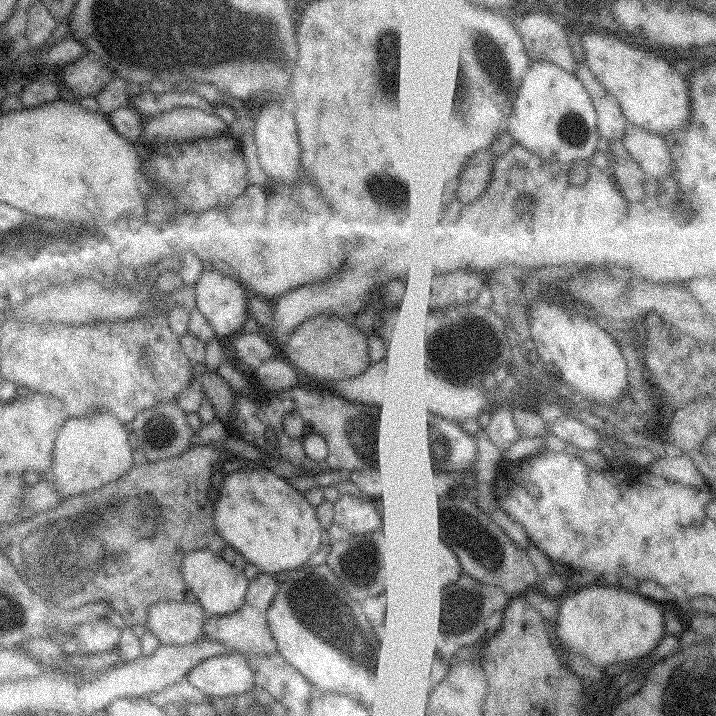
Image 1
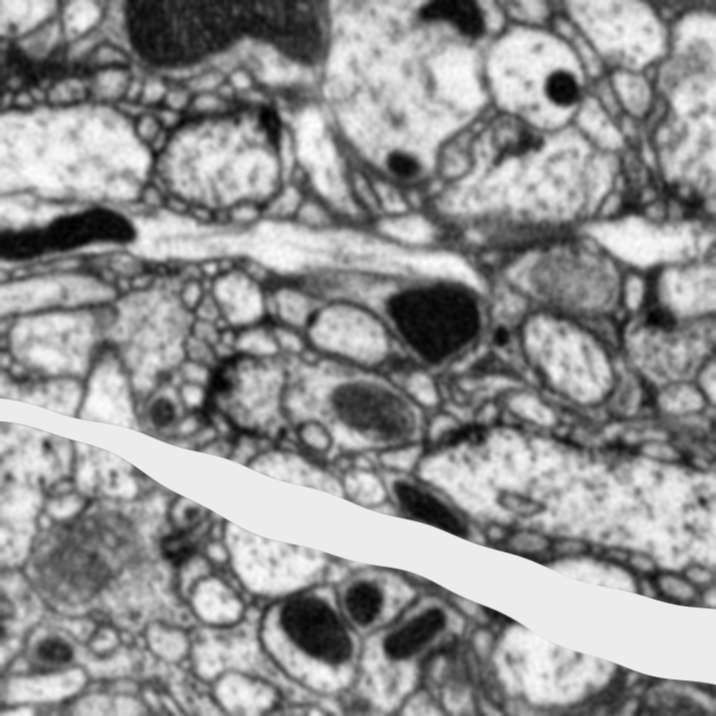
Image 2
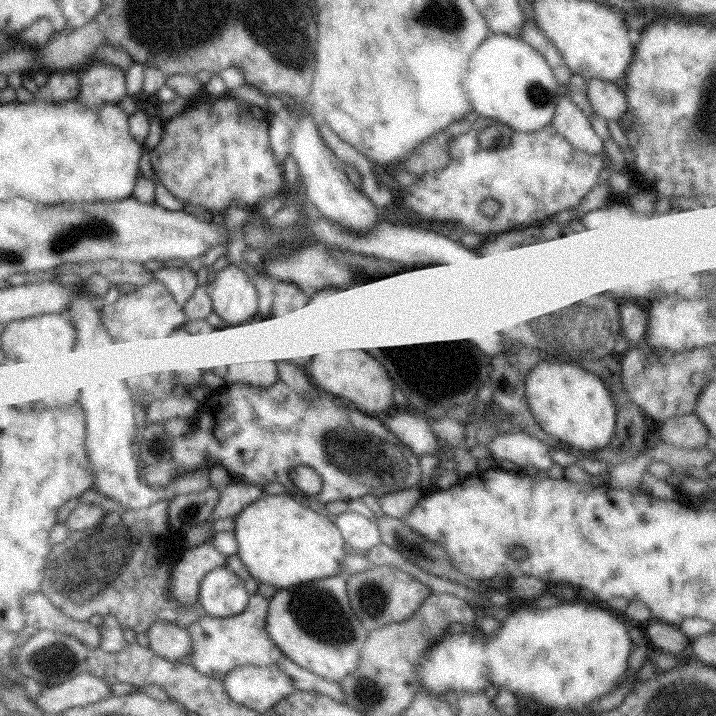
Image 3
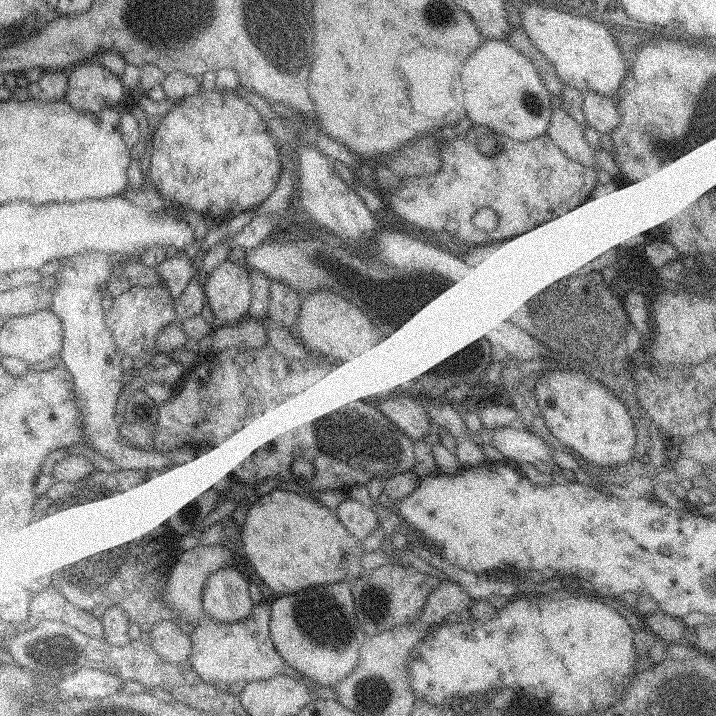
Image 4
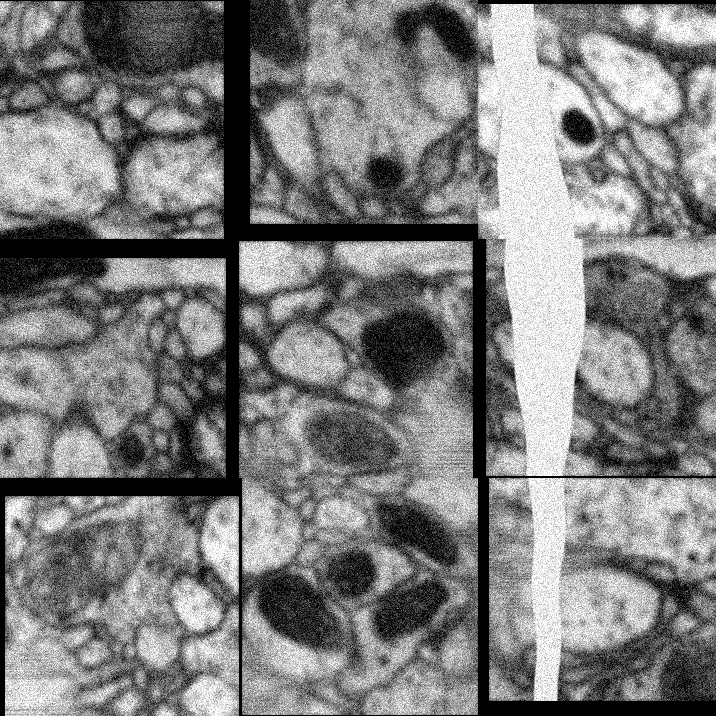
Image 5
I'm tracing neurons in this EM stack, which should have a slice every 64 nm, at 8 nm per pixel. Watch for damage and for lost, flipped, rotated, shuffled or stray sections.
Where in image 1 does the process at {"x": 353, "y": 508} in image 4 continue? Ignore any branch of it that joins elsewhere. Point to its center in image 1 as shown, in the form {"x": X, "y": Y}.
{"x": 358, "y": 516}

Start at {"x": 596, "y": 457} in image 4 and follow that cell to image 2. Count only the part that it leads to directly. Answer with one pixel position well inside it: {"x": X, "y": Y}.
{"x": 571, "y": 362}

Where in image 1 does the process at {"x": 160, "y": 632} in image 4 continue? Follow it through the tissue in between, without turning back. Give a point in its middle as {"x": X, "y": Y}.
{"x": 175, "y": 623}

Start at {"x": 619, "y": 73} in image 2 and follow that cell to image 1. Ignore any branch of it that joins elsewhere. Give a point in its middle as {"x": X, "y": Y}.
{"x": 650, "y": 152}

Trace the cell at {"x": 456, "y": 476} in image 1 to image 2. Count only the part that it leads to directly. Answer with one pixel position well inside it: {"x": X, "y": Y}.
{"x": 402, "y": 459}

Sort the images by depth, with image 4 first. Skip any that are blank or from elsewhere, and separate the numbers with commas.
4, 3, 2, 5, 1

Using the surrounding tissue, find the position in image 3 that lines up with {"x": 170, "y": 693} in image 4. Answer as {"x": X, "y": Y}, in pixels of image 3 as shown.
{"x": 164, "y": 691}

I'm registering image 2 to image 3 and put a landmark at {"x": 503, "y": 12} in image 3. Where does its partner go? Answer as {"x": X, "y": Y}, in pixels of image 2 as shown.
{"x": 517, "y": 0}

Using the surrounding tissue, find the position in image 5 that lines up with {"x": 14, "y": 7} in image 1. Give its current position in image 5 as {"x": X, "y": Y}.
{"x": 7, "y": 10}

